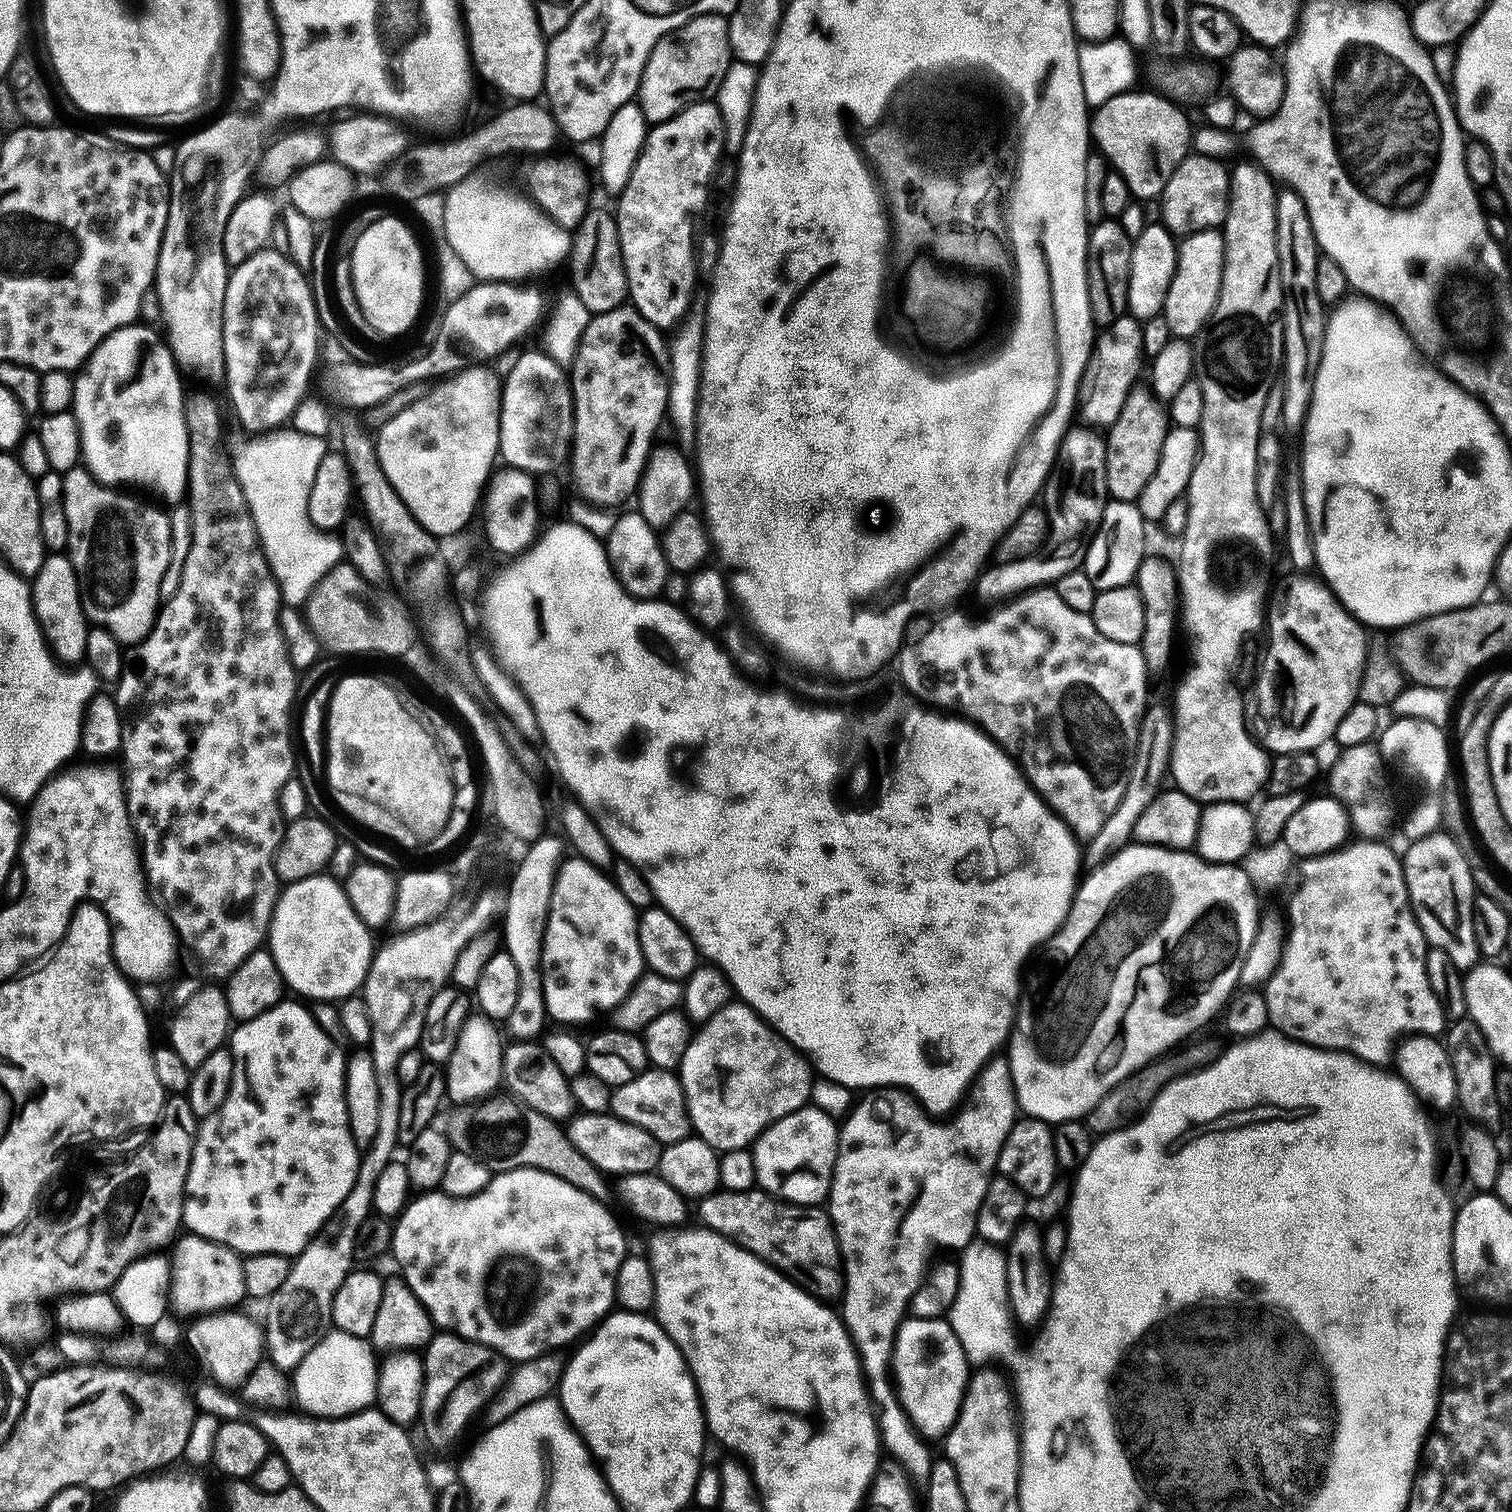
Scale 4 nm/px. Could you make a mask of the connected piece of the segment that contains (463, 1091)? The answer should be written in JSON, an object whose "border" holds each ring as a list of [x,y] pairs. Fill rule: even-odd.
{"border":[[[483,1014],[469,1015],[458,1034],[458,1042],[446,1062],[444,1081],[448,1087],[446,1096],[453,1105],[470,1104],[483,1100],[501,1087],[504,1078],[505,1041],[500,1041],[497,1021]]]}

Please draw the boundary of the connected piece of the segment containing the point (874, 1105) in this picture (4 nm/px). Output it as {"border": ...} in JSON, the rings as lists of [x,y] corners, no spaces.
{"border":[[[1004,1054],[993,1056],[981,1068],[966,1093],[962,1107],[951,1118],[933,1118],[924,1104],[903,1088],[889,1086],[879,1094],[869,1096],[872,1096],[869,1100],[861,1104],[859,1101],[839,1125],[840,1141],[836,1147],[836,1165],[826,1211],[832,1218],[832,1229],[836,1231],[840,1263],[844,1270],[842,1319],[856,1348],[856,1357],[860,1359],[860,1370],[876,1414],[883,1451],[902,1465],[913,1485],[924,1486],[930,1478],[934,1456],[928,1453],[925,1437],[912,1427],[912,1421],[904,1413],[899,1395],[894,1391],[893,1381],[889,1379],[892,1347],[900,1321],[909,1311],[911,1298],[926,1279],[926,1269],[930,1264],[928,1250],[932,1244],[962,1250],[976,1236],[978,1210],[982,1206],[986,1186],[997,1171],[1002,1146],[1018,1119],[1018,1105],[1008,1057]]]}

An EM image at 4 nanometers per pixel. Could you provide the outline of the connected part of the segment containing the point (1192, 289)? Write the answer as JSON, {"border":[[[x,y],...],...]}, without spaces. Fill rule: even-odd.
{"border":[[[1207,228],[1185,236],[1179,241],[1174,278],[1170,282],[1170,290],[1166,290],[1166,302],[1162,313],[1170,326],[1173,337],[1195,337],[1207,325],[1208,319],[1212,317],[1214,306],[1218,302],[1223,269],[1223,231]]]}

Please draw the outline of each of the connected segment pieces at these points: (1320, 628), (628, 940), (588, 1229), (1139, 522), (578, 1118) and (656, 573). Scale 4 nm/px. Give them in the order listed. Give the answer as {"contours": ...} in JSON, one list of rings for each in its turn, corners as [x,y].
{"contours":[[[[1296,575],[1300,576],[1294,577],[1285,586],[1280,606],[1271,613],[1268,621],[1268,652],[1254,685],[1255,688],[1264,688],[1264,708],[1258,716],[1264,720],[1260,724],[1264,731],[1263,747],[1272,754],[1316,750],[1319,744],[1335,737],[1338,722],[1342,722],[1346,710],[1357,703],[1370,643],[1365,625],[1344,607],[1323,579],[1315,575]]],[[[568,858],[561,863],[550,898],[540,963],[544,975],[542,990],[546,1010],[553,1021],[561,1020],[564,1023],[561,1025],[566,1026],[578,1020],[586,1020],[595,1012],[607,1013],[624,1000],[646,968],[638,942],[637,919],[637,909],[626,902],[622,890],[618,890],[616,881],[607,871],[595,868],[590,862],[579,858]]],[[[515,1168],[509,1172],[497,1172],[489,1179],[487,1186],[473,1196],[447,1196],[443,1190],[433,1190],[416,1197],[409,1199],[404,1205],[404,1211],[395,1221],[390,1252],[391,1255],[396,1255],[402,1278],[408,1283],[410,1290],[414,1290],[437,1329],[454,1331],[462,1338],[486,1345],[509,1362],[519,1362],[555,1353],[571,1340],[579,1341],[613,1311],[616,1304],[616,1275],[618,1266],[622,1266],[624,1261],[626,1249],[624,1232],[620,1229],[619,1222],[612,1217],[611,1210],[604,1205],[603,1199],[591,1196],[578,1186],[570,1186],[570,1182],[537,1168]]],[[[1109,499],[1104,505],[1100,523],[1091,533],[1082,553],[1082,571],[1088,575],[1090,582],[1094,582],[1098,590],[1117,588],[1135,581],[1138,566],[1146,555],[1144,527],[1144,516],[1133,501]]],[[[585,1112],[573,1115],[566,1131],[574,1146],[578,1146],[578,1150],[582,1150],[582,1154],[586,1154],[586,1158],[605,1174],[616,1172],[620,1176],[633,1176],[643,1172],[655,1173],[659,1169],[662,1145],[650,1130],[644,1130],[642,1126],[603,1112]]],[[[640,511],[624,512],[613,522],[608,540],[606,536],[606,547],[612,572],[631,596],[637,596],[639,600],[650,600],[663,593],[660,591],[670,577],[670,569],[664,557],[664,549],[660,546],[657,529],[652,528],[646,518],[642,518]]]]}

